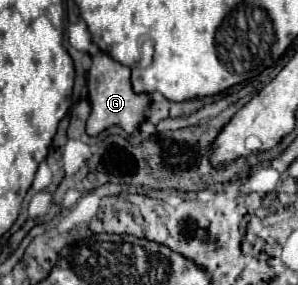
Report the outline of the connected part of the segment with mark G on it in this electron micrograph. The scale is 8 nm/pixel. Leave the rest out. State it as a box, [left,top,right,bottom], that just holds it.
[86,52,150,136]

